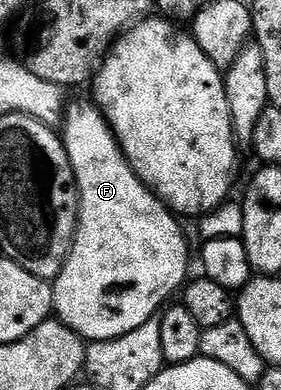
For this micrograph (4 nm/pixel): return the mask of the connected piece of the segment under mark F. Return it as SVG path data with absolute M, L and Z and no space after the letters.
M69 102L62 120L64 148L68 151L76 174L76 189L80 192L80 217L68 260L54 280L52 306L55 318L61 323L74 329L84 340L97 343L122 337L138 329L138 325L146 325L146 321L157 318L161 308L171 300L168 298L176 290L177 294L189 278L188 239L180 228L181 220L168 204L134 173L103 111L88 103Z

